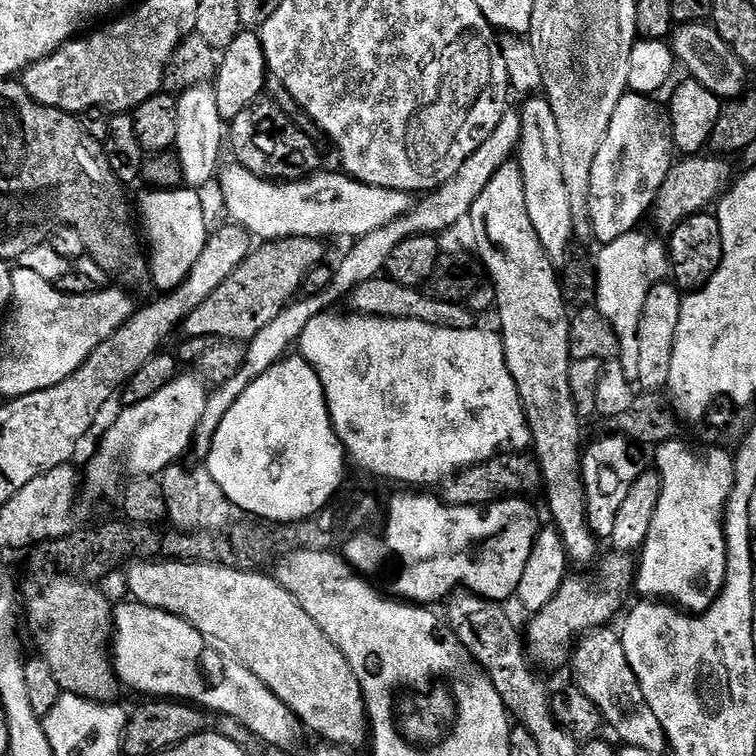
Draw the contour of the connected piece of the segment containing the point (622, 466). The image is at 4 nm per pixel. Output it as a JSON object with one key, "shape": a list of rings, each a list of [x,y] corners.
{"shape":[[[611,434],[596,440],[592,445],[585,447],[580,461],[580,474],[584,481],[584,499],[588,506],[588,525],[597,538],[611,537],[614,530],[614,518],[630,486],[641,479],[640,460],[635,456],[637,445],[623,434]]]}

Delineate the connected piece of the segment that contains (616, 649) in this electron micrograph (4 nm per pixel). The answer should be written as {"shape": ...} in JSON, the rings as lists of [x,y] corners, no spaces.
{"shape":[[[605,626],[587,633],[580,637],[571,656],[572,672],[576,675],[574,684],[600,708],[603,719],[616,727],[617,734],[624,742],[631,741],[628,739],[632,736],[632,699],[637,699],[638,685],[620,641],[620,632],[612,629],[612,626]]]}

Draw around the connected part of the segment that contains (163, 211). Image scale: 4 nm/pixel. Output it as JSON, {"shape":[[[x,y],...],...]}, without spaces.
{"shape":[[[188,186],[172,187],[167,190],[148,190],[140,200],[140,216],[144,219],[142,232],[150,249],[150,280],[160,287],[161,293],[174,291],[188,277],[190,261],[195,253],[204,249],[204,208],[192,204],[187,208],[180,204],[192,196],[193,189]]]}

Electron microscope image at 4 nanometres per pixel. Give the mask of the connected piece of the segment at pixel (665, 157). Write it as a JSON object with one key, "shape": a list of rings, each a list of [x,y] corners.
{"shape":[[[629,91],[618,102],[614,110],[614,118],[610,118],[610,126],[594,162],[590,165],[592,172],[588,176],[588,220],[592,223],[592,232],[600,239],[601,245],[614,242],[637,227],[636,219],[647,208],[651,209],[656,202],[660,188],[666,182],[668,172],[674,163],[674,141],[670,135],[670,124],[666,112],[655,104],[648,94]]]}

